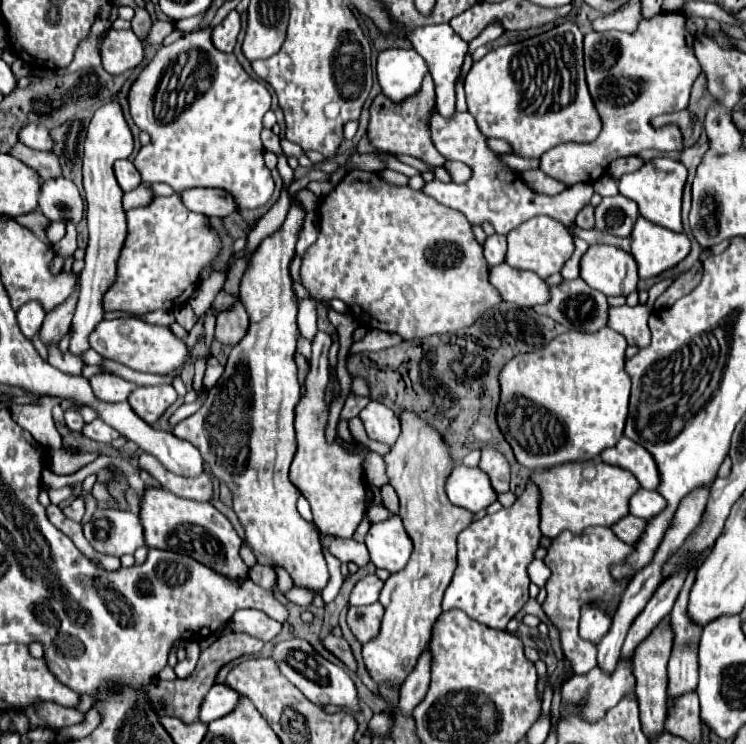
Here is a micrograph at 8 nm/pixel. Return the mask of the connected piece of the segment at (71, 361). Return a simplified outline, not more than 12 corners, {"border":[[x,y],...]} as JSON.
{"border":[[57,341],[47,345],[49,361],[65,373],[79,375],[83,361],[69,351],[63,353]]}

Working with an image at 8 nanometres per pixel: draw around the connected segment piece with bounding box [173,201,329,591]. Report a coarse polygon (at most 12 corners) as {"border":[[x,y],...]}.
{"border":[[293,201],[241,281],[251,321],[173,435],[233,493],[257,563],[321,591],[289,481],[299,335]]}

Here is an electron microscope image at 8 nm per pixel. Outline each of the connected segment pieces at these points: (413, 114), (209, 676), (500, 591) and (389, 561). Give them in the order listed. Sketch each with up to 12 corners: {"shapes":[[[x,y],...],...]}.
{"shapes":[[[431,75],[407,101],[377,95],[367,137],[377,151],[441,167],[429,133]],[[245,633],[219,637],[201,651],[195,673],[147,687],[159,715],[197,721],[225,663],[261,651]],[[533,481],[457,537],[443,611],[493,629],[529,599]],[[397,513],[373,523],[365,545],[375,567],[397,573],[413,549]]]}

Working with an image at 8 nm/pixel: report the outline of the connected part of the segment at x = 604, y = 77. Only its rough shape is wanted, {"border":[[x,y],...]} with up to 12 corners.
{"border":[[683,13],[585,35],[603,121],[541,155],[571,187],[617,157],[681,149],[651,119],[687,107],[701,73]]}

